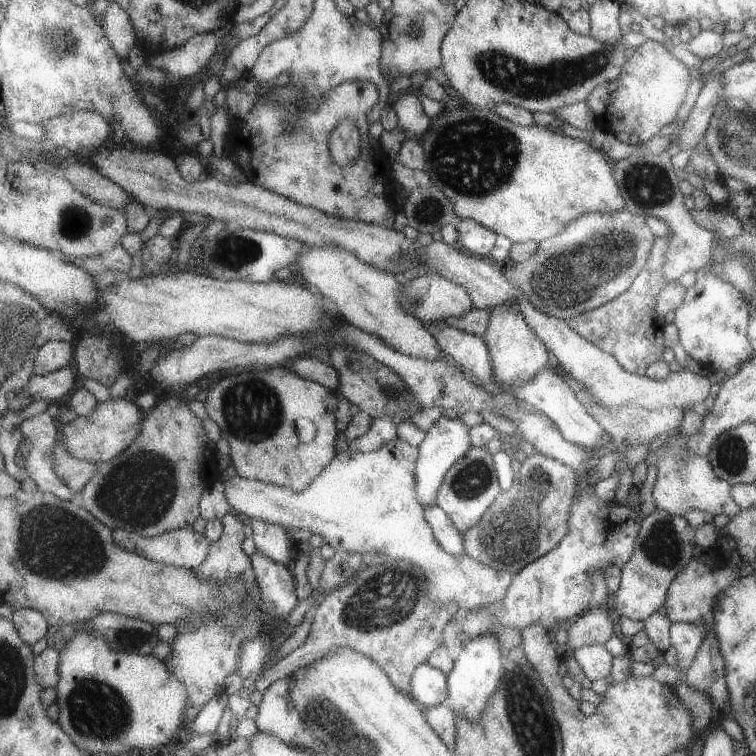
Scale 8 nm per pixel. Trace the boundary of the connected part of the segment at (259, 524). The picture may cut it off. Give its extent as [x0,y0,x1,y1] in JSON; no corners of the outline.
[249,519,292,564]

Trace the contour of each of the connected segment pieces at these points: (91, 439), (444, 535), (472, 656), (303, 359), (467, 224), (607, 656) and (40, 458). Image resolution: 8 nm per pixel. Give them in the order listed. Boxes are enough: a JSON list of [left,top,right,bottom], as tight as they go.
[[62,399,146,463],[424,504,468,556],[447,632,505,720],[290,356,341,392],[455,219,498,257],[572,645,614,681],[22,412,80,500]]

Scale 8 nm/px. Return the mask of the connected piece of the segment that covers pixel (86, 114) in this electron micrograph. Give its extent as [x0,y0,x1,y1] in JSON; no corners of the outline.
[49,110,115,151]

